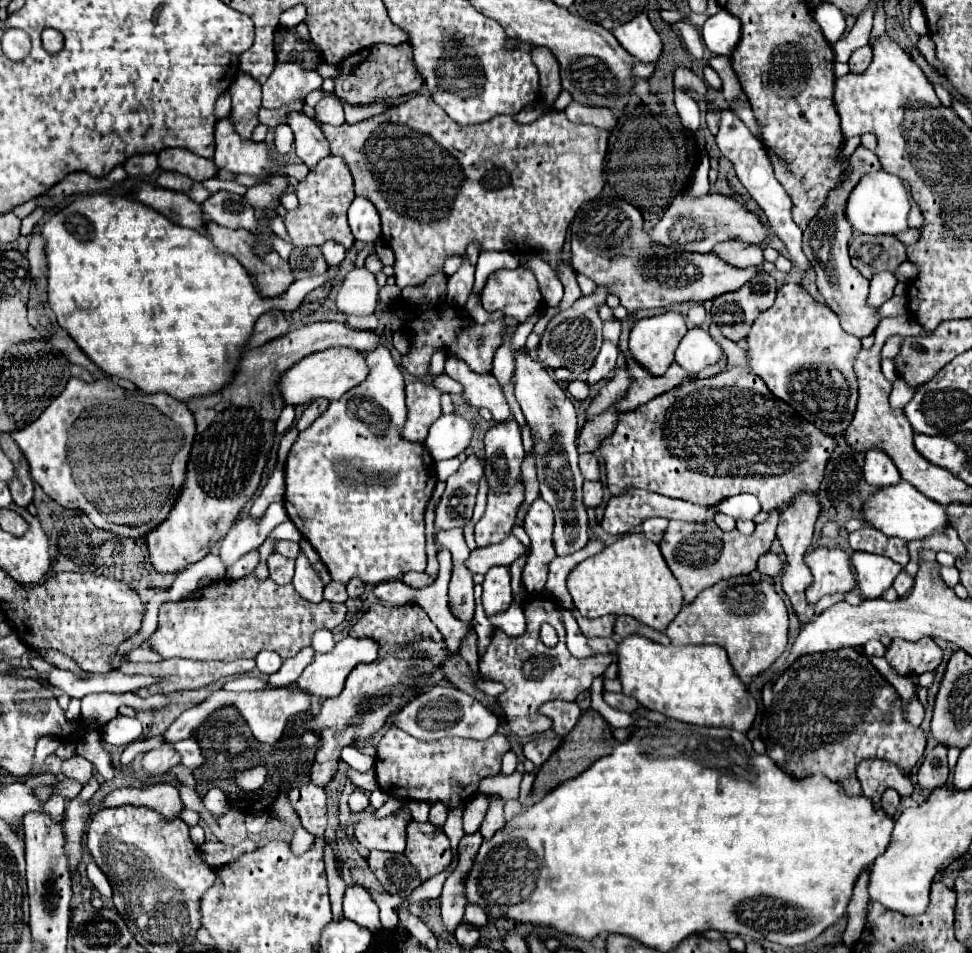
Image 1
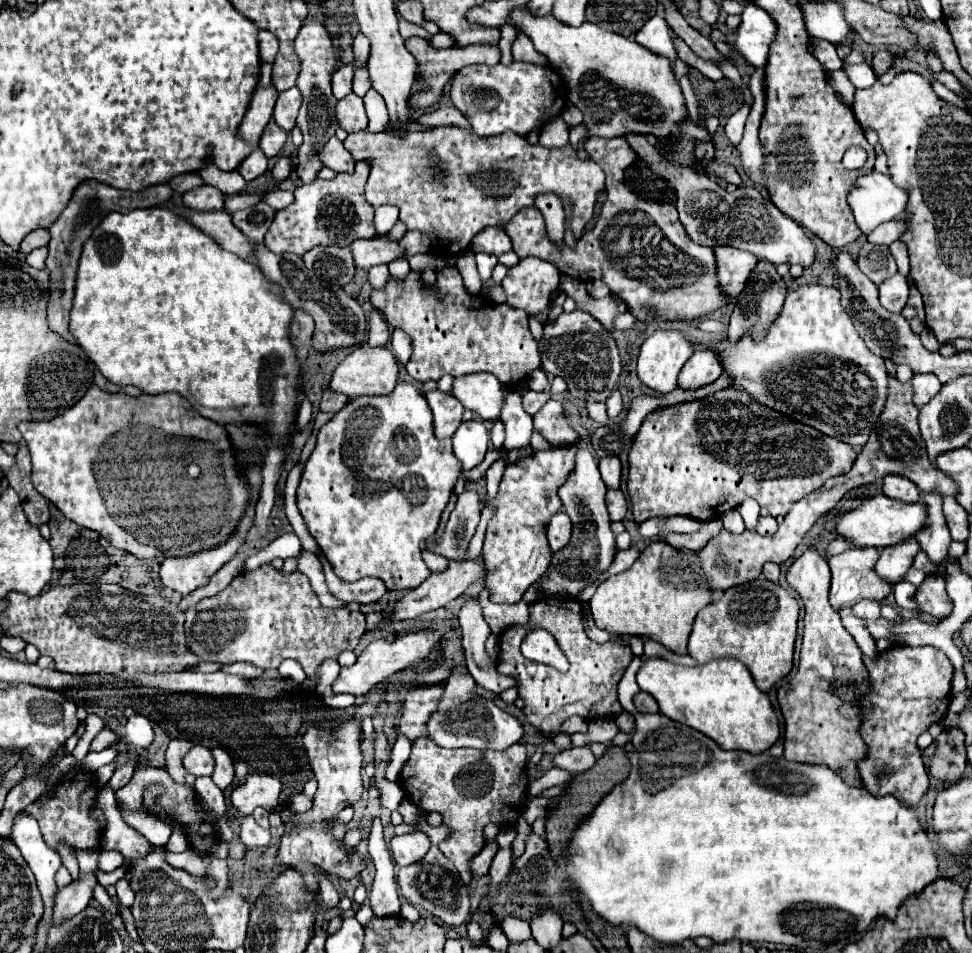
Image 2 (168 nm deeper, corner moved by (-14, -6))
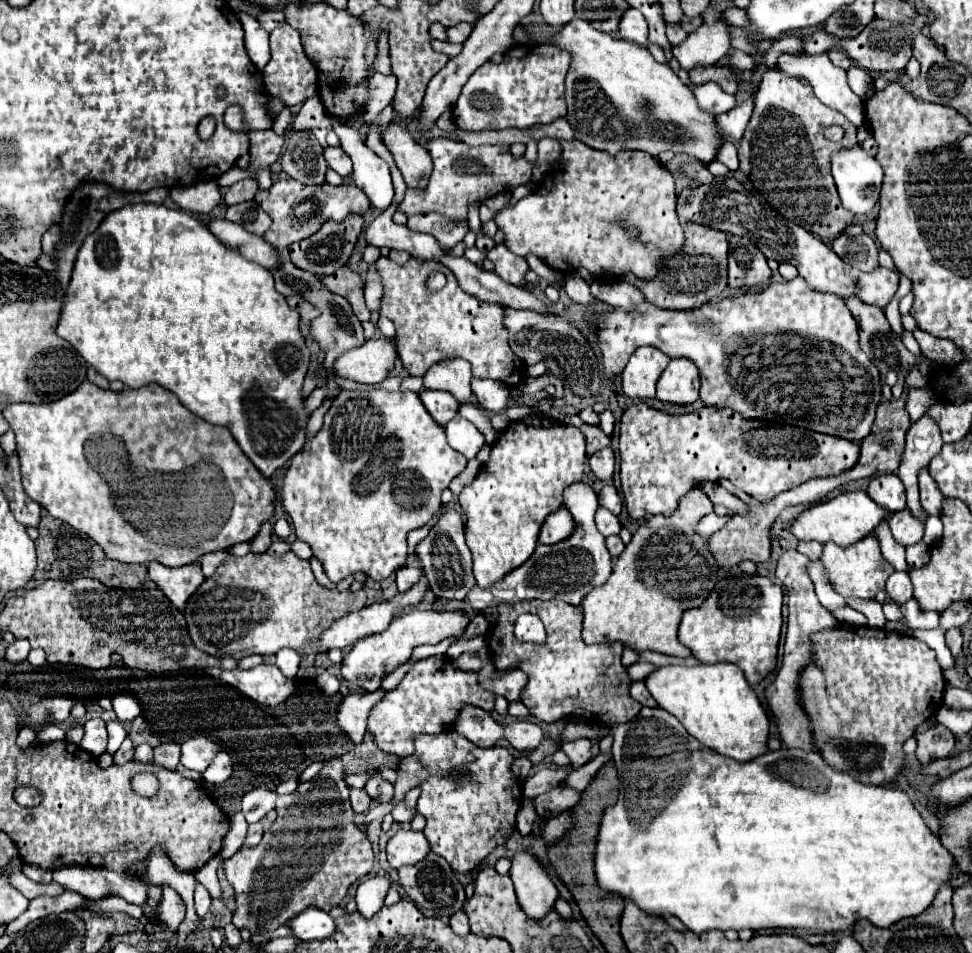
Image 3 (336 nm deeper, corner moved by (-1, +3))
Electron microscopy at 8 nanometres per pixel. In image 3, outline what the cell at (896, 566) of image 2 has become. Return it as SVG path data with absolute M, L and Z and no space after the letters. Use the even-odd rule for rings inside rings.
M909 508L895 512L889 518L889 526L891 526L893 538L903 546L919 542L923 538L923 530L925 530L925 524L921 520L915 520L915 516L911 516Z

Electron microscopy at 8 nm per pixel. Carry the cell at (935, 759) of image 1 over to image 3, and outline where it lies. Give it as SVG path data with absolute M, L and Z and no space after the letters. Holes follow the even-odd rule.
M933 724L929 730L915 734L915 740L917 740L917 760L921 764L949 756L955 746L955 736L941 724Z

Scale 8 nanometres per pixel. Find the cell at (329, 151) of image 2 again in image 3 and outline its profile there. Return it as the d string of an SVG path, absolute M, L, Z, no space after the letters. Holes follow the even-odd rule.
M327 148L325 150L325 160L331 170L335 170L341 176L351 174L351 158L341 150L341 148Z

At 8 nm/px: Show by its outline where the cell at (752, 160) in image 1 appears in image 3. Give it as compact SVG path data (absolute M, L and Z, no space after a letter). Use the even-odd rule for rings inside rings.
M749 98L743 104L737 104L733 110L719 114L717 126L725 136L729 136L733 140L741 140L751 114L753 114L753 100Z

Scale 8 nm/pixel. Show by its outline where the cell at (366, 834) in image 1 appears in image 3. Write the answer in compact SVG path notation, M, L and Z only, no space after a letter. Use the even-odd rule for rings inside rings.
M401 828L387 844L387 860L395 870L407 864L417 864L427 856L427 852L431 852L427 838L423 836L423 832L415 830Z

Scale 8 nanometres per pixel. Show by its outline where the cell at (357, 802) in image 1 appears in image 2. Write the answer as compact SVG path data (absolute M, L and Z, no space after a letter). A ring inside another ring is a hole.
M380 817L372 819L372 829L368 835L368 855L376 867L376 879L370 889L370 905L376 917L400 915L400 893L394 879L394 865L382 837Z

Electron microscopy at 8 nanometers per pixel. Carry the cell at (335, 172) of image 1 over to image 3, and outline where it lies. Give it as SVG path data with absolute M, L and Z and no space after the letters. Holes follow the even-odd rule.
M291 178L289 180L277 180L269 190L259 190L255 194L255 202L259 202L259 206L273 220L271 230L263 238L279 250L287 248L293 242L309 238L327 220L341 222L349 214L365 214L369 210L367 196L355 184L349 184L349 186L329 186L329 184L305 186L305 184L291 180Z

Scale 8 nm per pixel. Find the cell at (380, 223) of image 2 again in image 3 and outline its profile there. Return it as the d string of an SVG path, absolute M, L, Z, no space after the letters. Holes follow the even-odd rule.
M333 120L333 132L341 140L341 148L353 160L353 182L357 188L365 192L371 206L385 210L393 200L393 184L389 166L383 158L379 158L359 136L357 130L349 128L341 120Z

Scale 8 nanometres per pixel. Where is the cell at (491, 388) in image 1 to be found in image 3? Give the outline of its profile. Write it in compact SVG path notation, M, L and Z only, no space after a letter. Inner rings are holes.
M463 358L441 360L439 364L431 366L423 376L427 390L447 390L451 392L461 404L471 398L471 366Z

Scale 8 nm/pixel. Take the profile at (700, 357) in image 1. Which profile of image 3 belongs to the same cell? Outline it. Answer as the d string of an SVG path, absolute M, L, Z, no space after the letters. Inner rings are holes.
M675 358L657 382L657 400L667 404L693 404L699 398L699 372L687 358Z

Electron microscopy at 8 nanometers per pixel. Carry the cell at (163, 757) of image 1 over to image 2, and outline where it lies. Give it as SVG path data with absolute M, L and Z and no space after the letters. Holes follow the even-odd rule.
M194 745L182 759L182 765L188 773L202 777L202 775L212 775L214 771L214 759L208 747L204 745Z

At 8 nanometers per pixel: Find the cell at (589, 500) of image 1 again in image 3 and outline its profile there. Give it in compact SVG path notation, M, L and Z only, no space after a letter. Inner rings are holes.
M603 486L601 494L599 494L599 504L603 508L607 508L609 512L613 512L615 516L619 516L621 510L623 510L623 500L621 500L621 496L619 496L615 486Z

